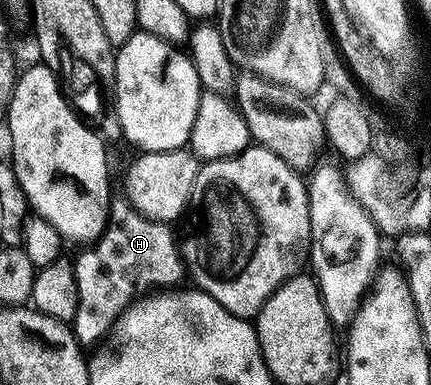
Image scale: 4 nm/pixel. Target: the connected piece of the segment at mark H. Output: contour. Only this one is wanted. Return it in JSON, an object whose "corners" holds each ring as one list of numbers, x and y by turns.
{"corners":[[119,200,111,203,111,216,107,219,107,228,99,235,92,250,87,250,74,261,75,281,78,284,77,305,73,315,73,329,80,343,89,346,93,342,102,343,115,325,120,314,131,304,135,295,135,285,139,281,171,282,175,274,183,270,179,259,179,250,175,247,175,234,163,222,154,222,143,214,138,214,127,202]]}

